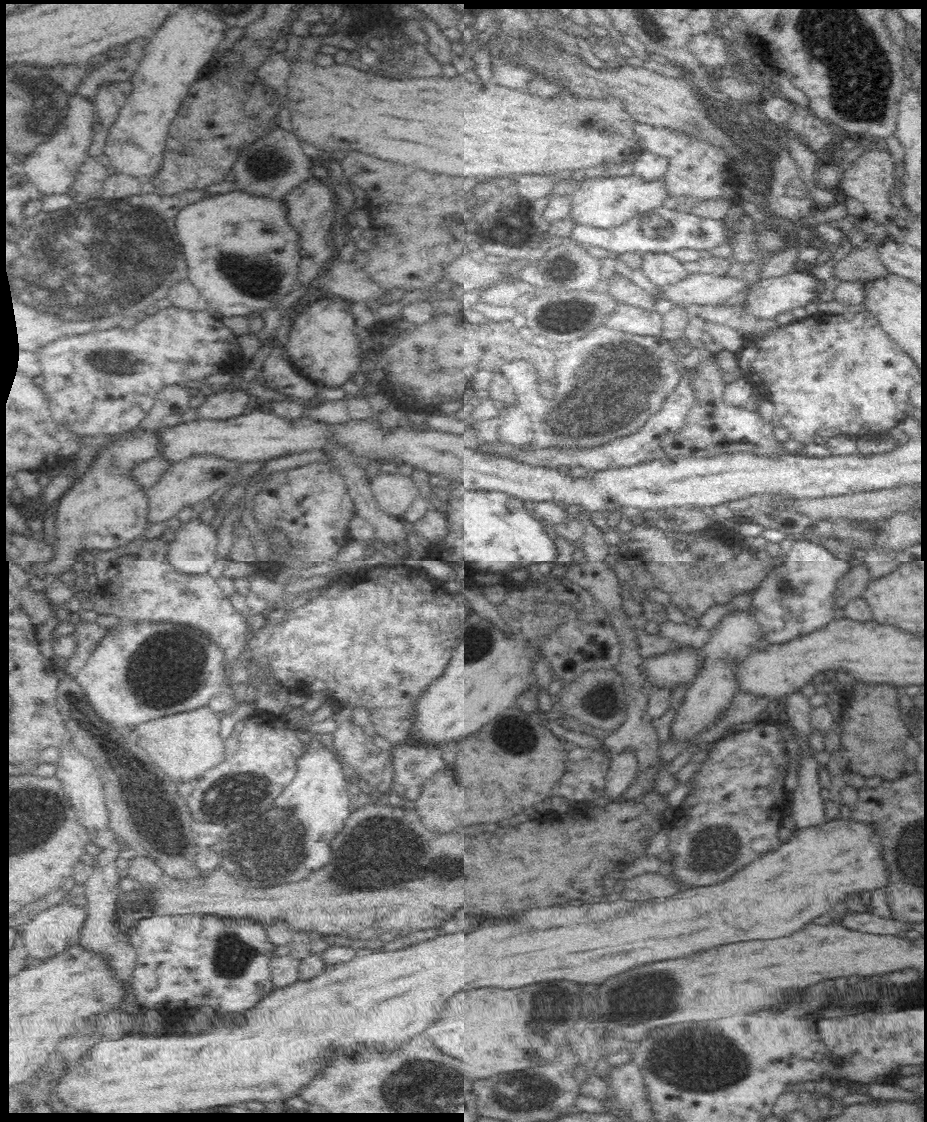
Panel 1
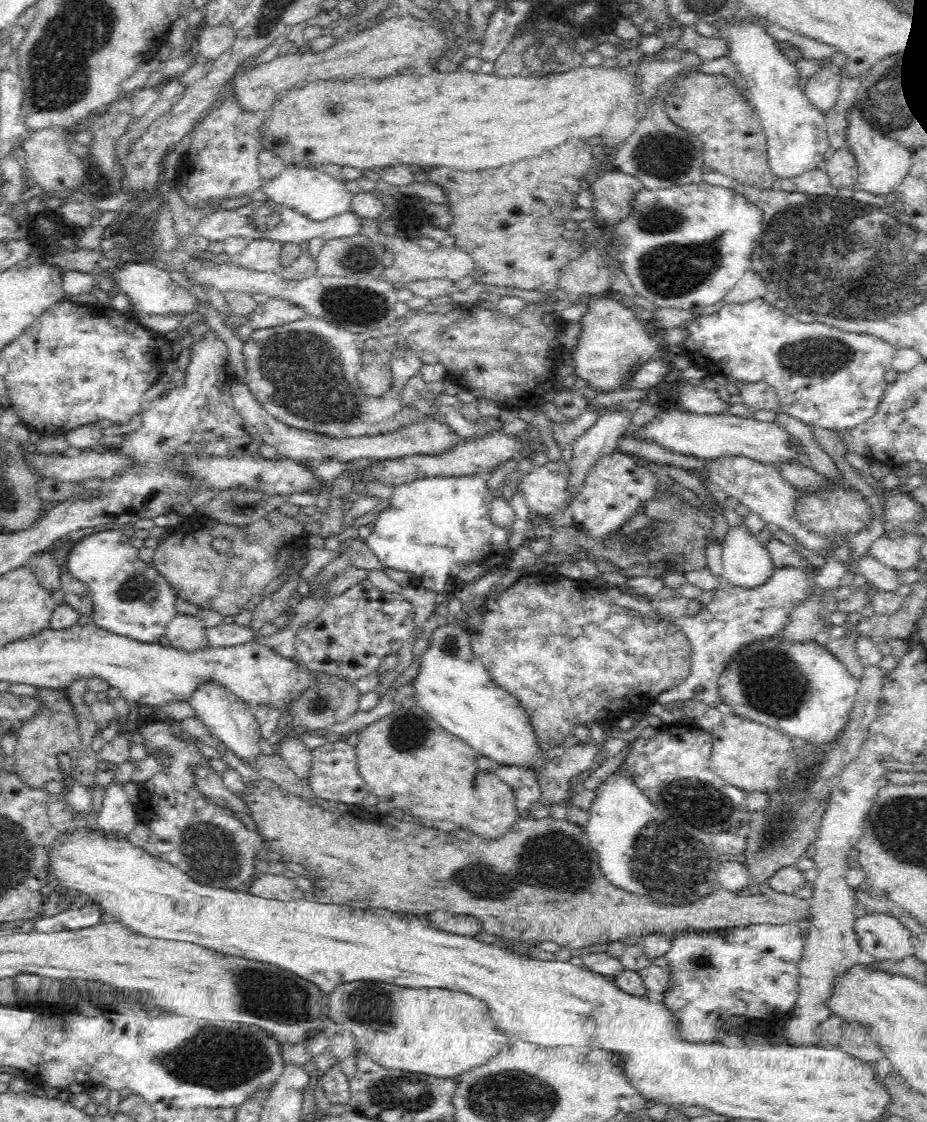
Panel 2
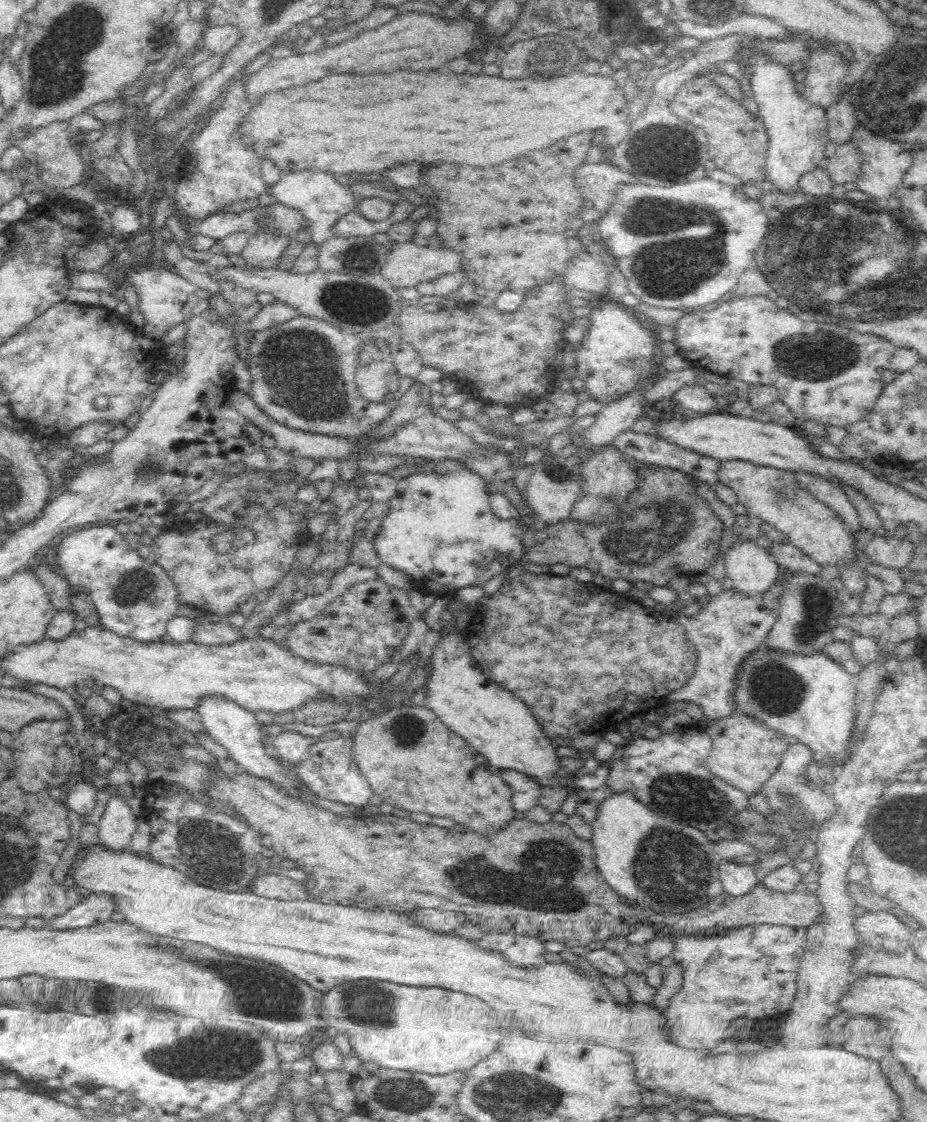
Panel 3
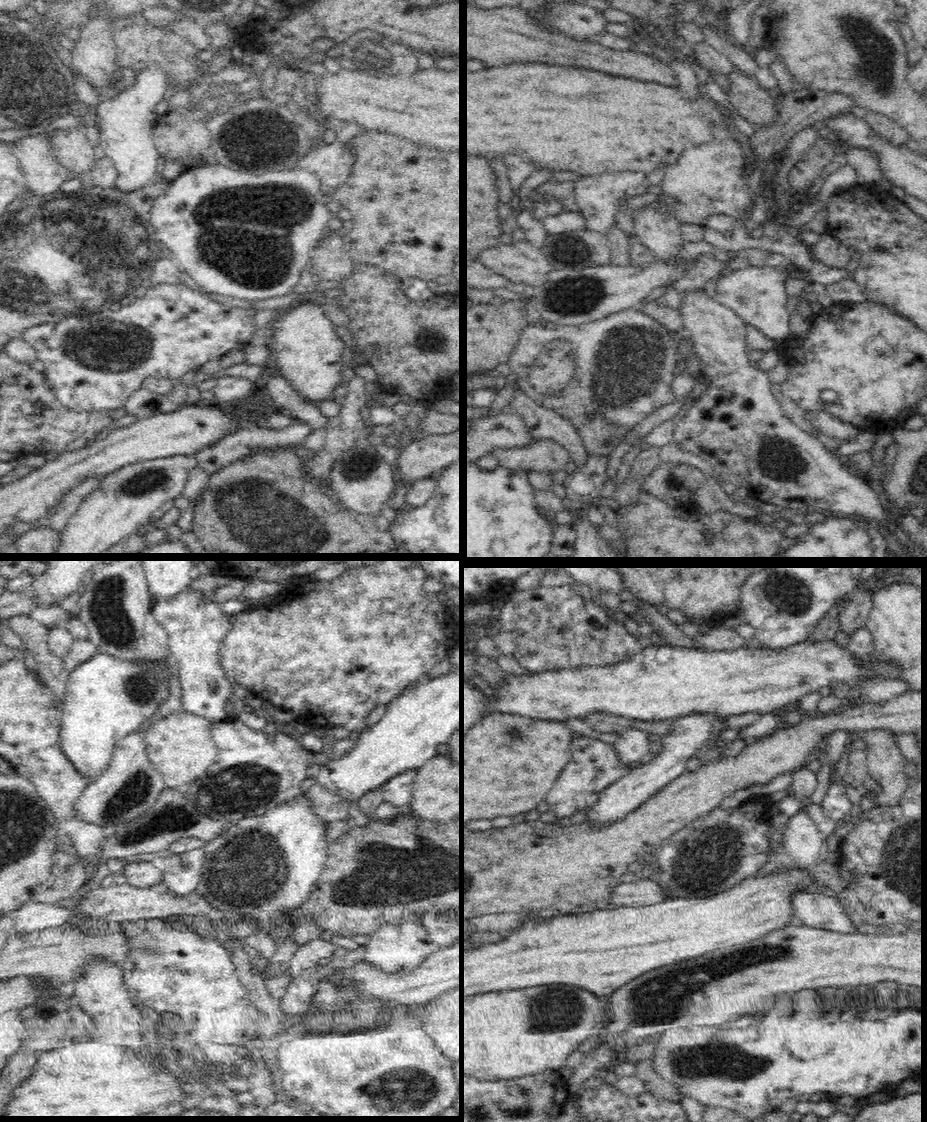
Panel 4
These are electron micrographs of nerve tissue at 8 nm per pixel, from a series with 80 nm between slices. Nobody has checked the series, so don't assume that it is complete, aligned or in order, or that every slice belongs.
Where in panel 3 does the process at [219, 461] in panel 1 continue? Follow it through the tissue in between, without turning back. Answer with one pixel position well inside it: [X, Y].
[768, 493]

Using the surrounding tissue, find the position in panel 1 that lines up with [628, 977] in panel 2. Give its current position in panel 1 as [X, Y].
[307, 968]

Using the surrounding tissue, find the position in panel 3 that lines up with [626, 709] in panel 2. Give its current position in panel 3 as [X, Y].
[626, 709]

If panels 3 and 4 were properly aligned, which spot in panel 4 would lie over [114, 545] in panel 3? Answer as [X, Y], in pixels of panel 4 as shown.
[815, 540]

